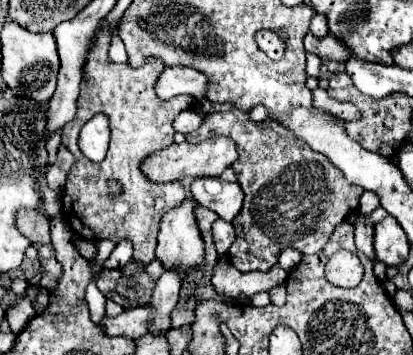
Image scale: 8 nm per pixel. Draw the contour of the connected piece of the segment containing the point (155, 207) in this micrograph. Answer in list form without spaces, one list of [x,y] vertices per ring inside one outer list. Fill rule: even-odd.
[[[102,28],[98,32],[94,48],[90,50],[88,62],[84,66],[76,116],[64,126],[62,132],[62,146],[76,156],[76,164],[68,174],[66,192],[62,196],[62,212],[72,230],[86,240],[94,242],[110,238],[114,242],[120,242],[122,238],[130,238],[134,242],[134,260],[146,266],[154,260],[158,222],[162,214],[180,204],[186,194],[180,180],[168,184],[156,184],[148,180],[140,164],[152,152],[174,144],[172,122],[180,112],[196,106],[196,100],[192,96],[174,96],[172,100],[160,100],[154,92],[154,84],[166,66],[160,64],[160,60],[146,60],[140,68],[132,68],[128,62],[112,62],[108,58],[110,38],[112,32],[108,28]],[[98,112],[108,114],[112,140],[106,158],[100,164],[94,164],[86,160],[78,150],[78,134],[86,120]],[[106,180],[118,180],[122,184],[122,194],[116,200],[106,198]]]

